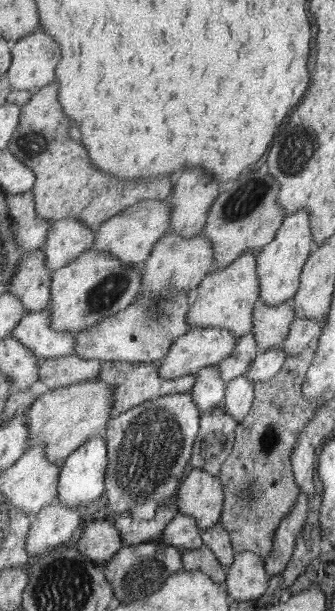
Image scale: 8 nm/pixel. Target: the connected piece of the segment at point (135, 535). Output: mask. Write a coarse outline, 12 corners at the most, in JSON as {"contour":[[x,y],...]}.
{"contour":[[178,494],[152,520],[115,518],[126,545],[159,540],[179,513]]}

